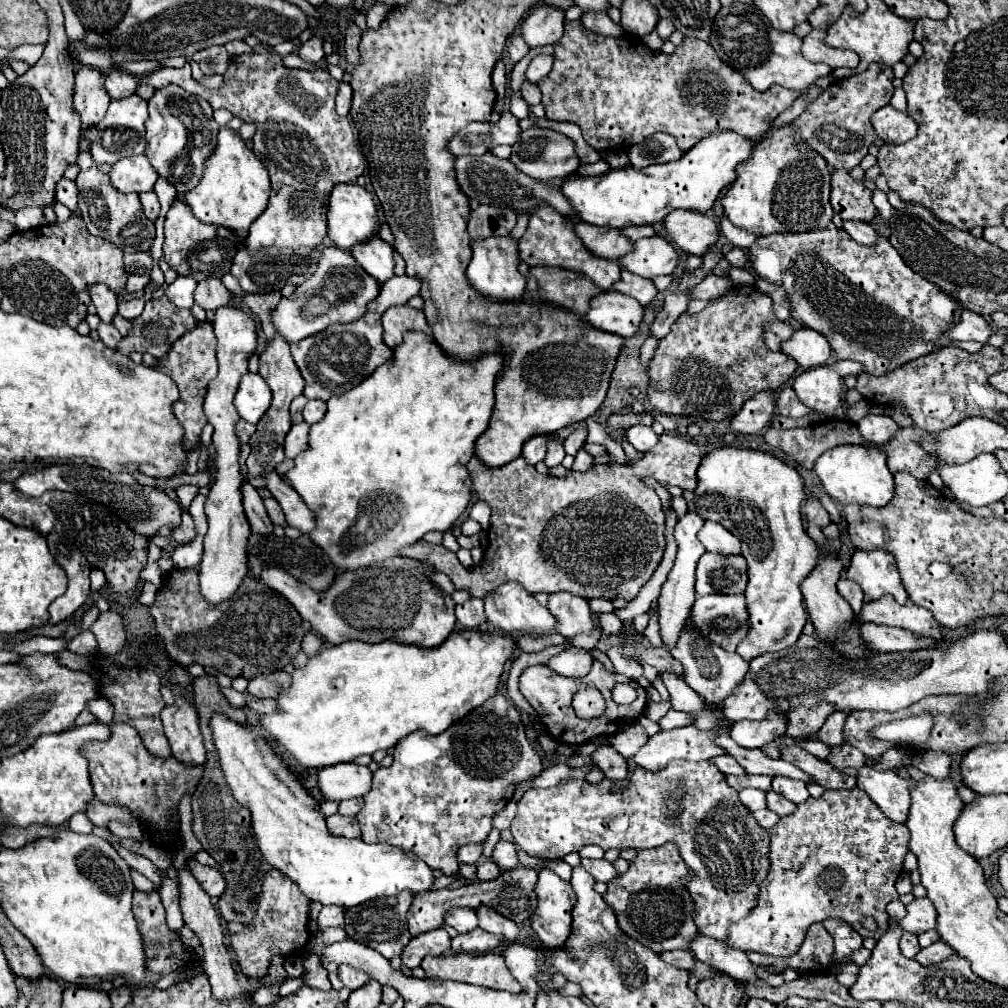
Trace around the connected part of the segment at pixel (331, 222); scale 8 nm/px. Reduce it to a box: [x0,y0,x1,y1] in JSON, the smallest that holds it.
[328,182,382,250]

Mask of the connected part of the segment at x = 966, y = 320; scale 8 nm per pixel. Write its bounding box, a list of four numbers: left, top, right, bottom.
[944,308,992,344]

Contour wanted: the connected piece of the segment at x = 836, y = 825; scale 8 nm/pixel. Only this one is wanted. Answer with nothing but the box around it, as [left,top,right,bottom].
[724,790,910,956]

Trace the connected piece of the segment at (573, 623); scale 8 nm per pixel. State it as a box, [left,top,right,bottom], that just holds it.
[548,592,596,638]

